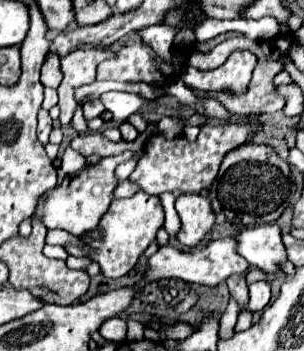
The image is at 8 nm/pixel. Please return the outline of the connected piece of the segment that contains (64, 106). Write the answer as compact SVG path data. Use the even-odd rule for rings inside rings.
M91 47L91 49L77 49L61 59L61 71L65 77L57 91L59 91L59 107L61 107L59 121L63 127L71 123L75 109L81 107L81 103L75 99L75 89L97 81L95 75L97 65L109 57L113 57L111 49Z

